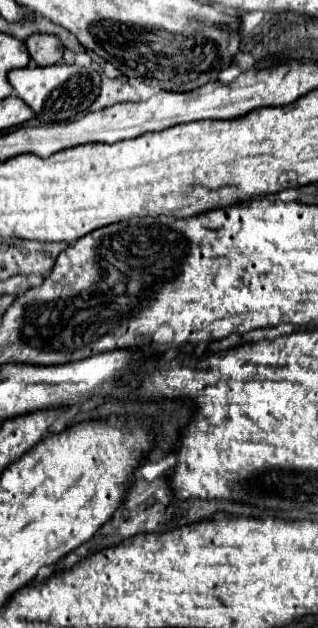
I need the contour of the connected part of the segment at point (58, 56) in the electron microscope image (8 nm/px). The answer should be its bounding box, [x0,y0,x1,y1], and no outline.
[27,35,65,65]

